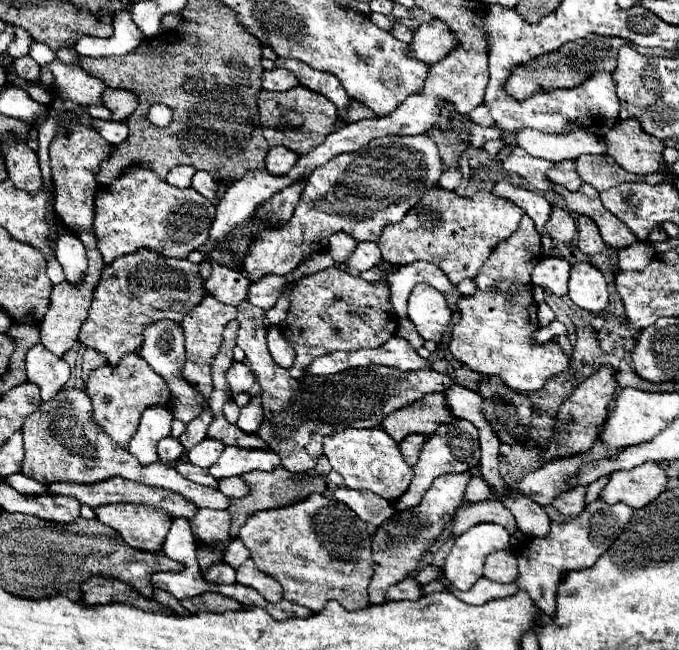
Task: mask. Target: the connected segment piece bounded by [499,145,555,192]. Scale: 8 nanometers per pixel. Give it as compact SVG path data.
M519 145L511 149L511 153L501 153L499 155L499 163L505 171L513 171L521 177L525 177L531 183L531 189L546 192L549 187L546 181L547 171L553 169L555 163L551 161L543 161L543 159L535 159L531 155L527 155Z

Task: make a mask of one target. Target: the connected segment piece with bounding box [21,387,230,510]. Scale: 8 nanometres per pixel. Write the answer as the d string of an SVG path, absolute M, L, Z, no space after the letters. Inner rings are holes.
M65 387L53 399L41 403L41 407L25 419L21 433L23 433L23 449L25 449L21 473L43 485L53 481L97 483L109 477L125 477L153 487L177 491L185 499L195 503L199 509L211 507L211 509L224 510L230 506L229 499L219 489L191 483L189 479L179 475L171 465L159 461L159 463L151 463L151 467L141 467L139 463L135 463L129 451L115 447L115 443L107 439L107 433L99 431L99 427L91 421L91 399L85 395L85 391L77 387Z

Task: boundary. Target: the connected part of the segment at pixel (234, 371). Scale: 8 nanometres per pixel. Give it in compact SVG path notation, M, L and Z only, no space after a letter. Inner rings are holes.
M233 363L229 367L229 371L225 373L225 377L227 377L227 383L231 387L233 397L239 395L239 393L247 393L255 383L255 377L245 363Z

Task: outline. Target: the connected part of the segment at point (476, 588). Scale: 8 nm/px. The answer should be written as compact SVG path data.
M597 499L597 501L589 503L583 509L583 513L579 517L575 517L573 521L563 521L563 523L551 521L551 531L549 531L547 537L525 537L515 547L519 575L513 583L507 583L507 585L493 583L493 581L481 577L469 591L459 591L459 589L453 589L443 575L439 579L443 581L447 591L451 591L455 597L459 597L461 601L465 601L469 605L483 605L491 599L507 597L507 595L513 595L519 589L525 589L541 611L545 611L547 615L553 615L555 613L555 593L557 593L559 577L569 569L591 567L595 563L595 559L599 559L599 555L603 555L609 549L609 545L619 537L619 533L629 523L631 515L633 515L633 509L627 507L625 503L609 505L603 499Z

